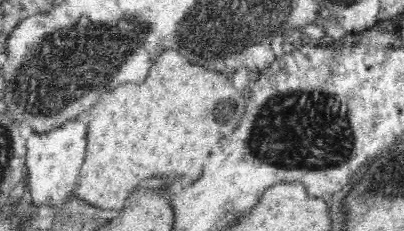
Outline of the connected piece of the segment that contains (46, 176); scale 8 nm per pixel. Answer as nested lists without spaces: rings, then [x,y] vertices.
[[[85,119],[65,121],[46,133],[33,133],[25,137],[27,146],[27,191],[33,205],[53,205],[61,207],[77,188],[80,169],[85,157]]]

